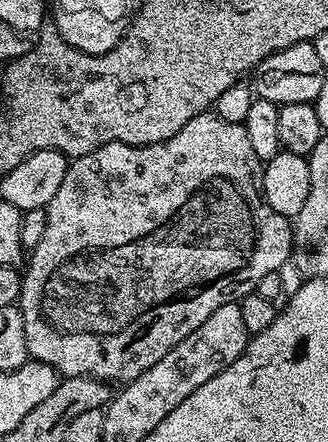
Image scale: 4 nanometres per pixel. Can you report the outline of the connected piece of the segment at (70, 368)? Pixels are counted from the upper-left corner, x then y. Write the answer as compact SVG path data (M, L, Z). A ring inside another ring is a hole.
M217 113L192 117L192 121L188 121L188 125L184 125L176 137L168 137L168 141L143 147L109 143L100 145L100 149L87 155L71 158L64 181L60 181L60 189L56 189L56 197L52 197L50 204L45 207L44 237L40 237L40 245L29 252L28 262L22 271L22 288L16 306L24 317L27 356L48 364L62 377L90 375L94 379L125 385L131 379L140 377L144 369L152 369L152 365L156 365L164 353L180 345L188 333L200 329L200 325L204 325L204 321L208 321L208 317L212 317L220 305L238 303L257 288L260 277L278 271L285 263L291 262L294 228L291 220L285 219L266 204L266 198L262 196L263 166L264 161L256 157L252 150L245 123L224 121Z

